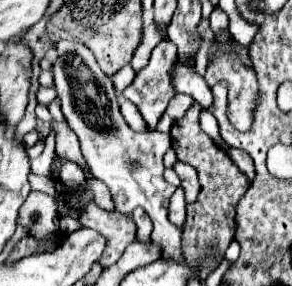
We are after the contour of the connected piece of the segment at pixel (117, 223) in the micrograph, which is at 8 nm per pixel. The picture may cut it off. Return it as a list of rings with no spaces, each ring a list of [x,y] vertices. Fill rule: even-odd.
[[[86,206],[86,210],[80,216],[80,222],[96,232],[100,232],[106,238],[106,248],[102,258],[98,260],[102,268],[112,266],[118,262],[126,246],[136,240],[136,224],[130,216],[124,214],[110,214],[98,206]]]

